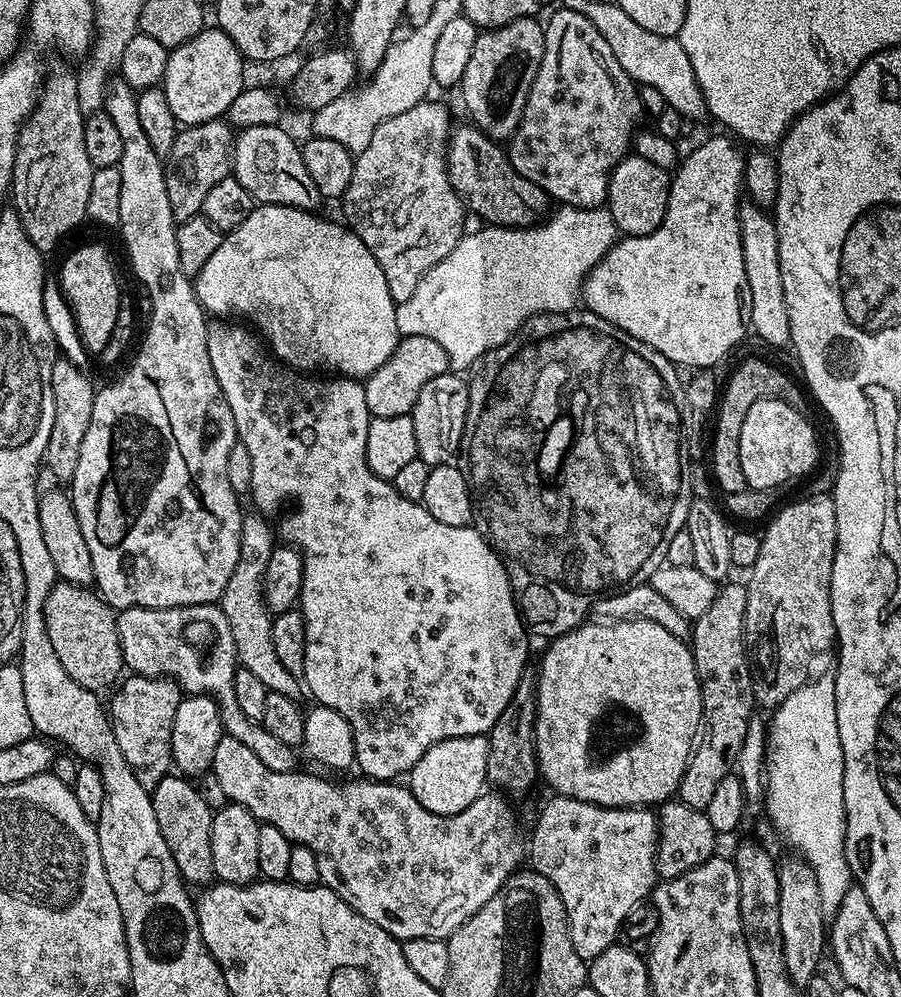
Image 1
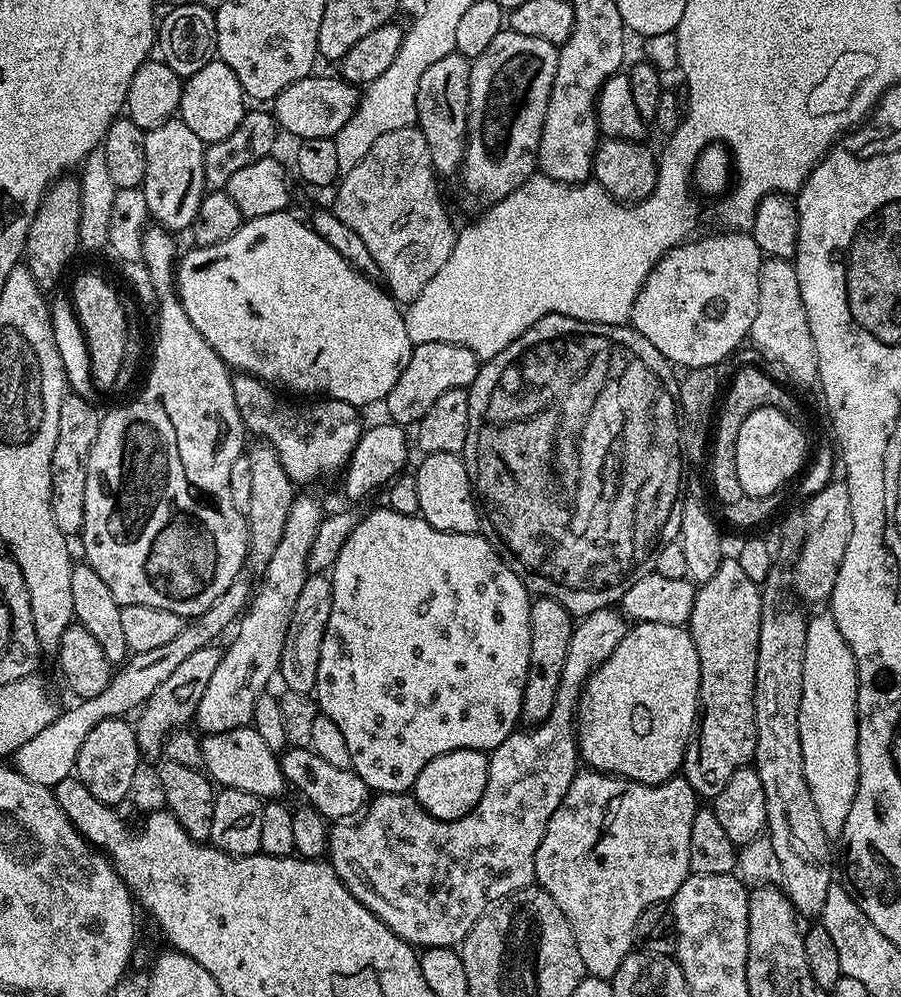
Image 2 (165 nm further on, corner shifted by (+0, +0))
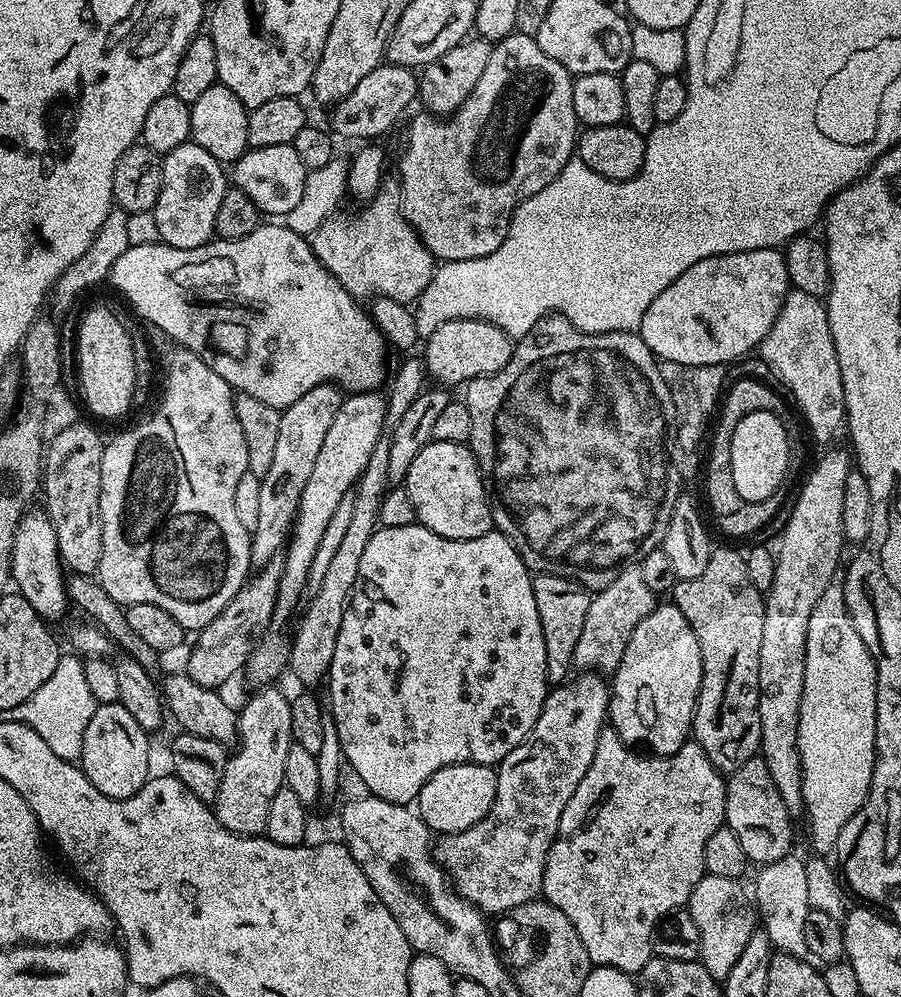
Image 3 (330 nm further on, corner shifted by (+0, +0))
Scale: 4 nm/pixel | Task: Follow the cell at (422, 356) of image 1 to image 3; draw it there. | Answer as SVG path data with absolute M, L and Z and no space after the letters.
M447 320L442 322L426 337L428 344L422 351L424 371L432 376L437 385L453 386L452 384L467 385L469 380L493 376L506 362L510 362L514 347L513 337L506 335L501 328L485 320Z

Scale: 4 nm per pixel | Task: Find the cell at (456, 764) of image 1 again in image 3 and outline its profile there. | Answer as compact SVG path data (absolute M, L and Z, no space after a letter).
M455 764L438 770L422 786L414 804L433 833L461 832L474 826L490 810L496 797L496 768L490 764Z

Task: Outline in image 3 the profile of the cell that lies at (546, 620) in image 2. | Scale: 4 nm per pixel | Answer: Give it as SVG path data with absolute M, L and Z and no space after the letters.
M536 574L532 577L532 589L534 590L534 602L538 602L538 618L542 622L542 638L546 638L546 674L549 685L559 686L569 679L574 665L574 646L578 642L578 637L582 634L582 625L586 623L586 610L590 610L590 602L593 593L587 588L583 588L576 580L562 578L554 574Z

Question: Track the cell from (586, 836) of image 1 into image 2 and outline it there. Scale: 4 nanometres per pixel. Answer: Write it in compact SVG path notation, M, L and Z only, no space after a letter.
M595 770L577 771L574 782L570 782L570 790L566 790L566 798L554 810L550 822L546 826L546 834L538 846L538 854L534 858L534 870L536 871L535 883L558 902L558 910L566 914L566 922L570 922L570 930L574 934L574 942L578 942L578 954L582 954L585 973L589 976L597 976L600 980L611 981L618 966L634 950L634 942L637 943L636 927L638 918L642 918L642 910L651 904L664 904L671 901L672 896L682 886L682 882L690 874L690 828L694 826L694 814L698 807L696 791L690 786L690 782L683 775L677 774L670 780L663 780L660 784L643 784L637 780L628 780L625 776L614 776L610 772L597 772Z

